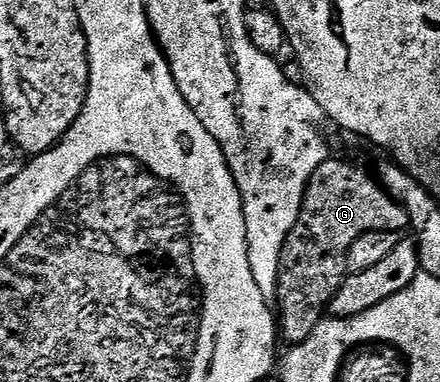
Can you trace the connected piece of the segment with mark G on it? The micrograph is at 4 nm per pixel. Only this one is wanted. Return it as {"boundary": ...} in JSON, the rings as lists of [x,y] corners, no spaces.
{"boundary":[[[327,159],[316,167],[314,177],[316,185],[318,181],[318,209],[307,208],[298,214],[298,222],[286,234],[280,259],[278,260],[278,313],[277,316],[283,317],[286,321],[294,321],[301,311],[302,305],[311,301],[312,304],[318,305],[324,299],[334,296],[335,290],[342,283],[342,278],[347,276],[346,271],[346,252],[348,247],[365,233],[388,233],[397,235],[405,226],[409,226],[411,221],[409,215],[390,197],[379,182],[373,176],[368,177],[362,170],[357,169],[354,165],[349,165],[346,161],[334,161]]]}

